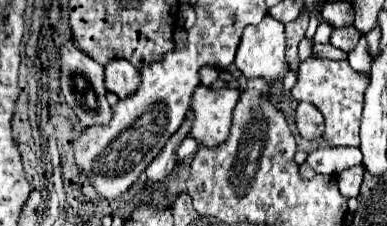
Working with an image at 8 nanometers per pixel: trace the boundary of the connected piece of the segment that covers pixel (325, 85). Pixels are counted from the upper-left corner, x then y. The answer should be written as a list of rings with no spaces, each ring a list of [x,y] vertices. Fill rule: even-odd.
[[[315,56],[300,64],[298,82],[292,88],[296,100],[312,102],[326,118],[322,140],[328,146],[358,146],[358,124],[364,108],[364,92],[370,86],[370,74],[358,74],[348,60],[333,61]]]

